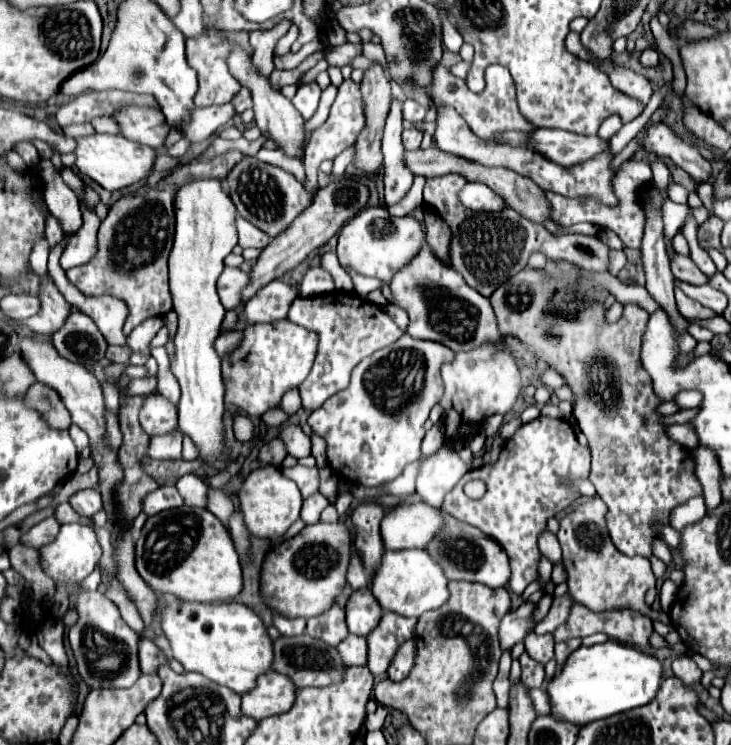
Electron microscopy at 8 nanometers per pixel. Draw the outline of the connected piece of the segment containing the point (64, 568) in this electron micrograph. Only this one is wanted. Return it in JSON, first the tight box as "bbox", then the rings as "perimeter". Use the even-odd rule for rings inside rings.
{"bbox":[40,522,102,586],"perimeter":[[[80,522],[64,524],[60,528],[60,534],[56,536],[56,540],[48,546],[42,546],[40,554],[42,554],[44,572],[48,572],[56,584],[66,586],[72,582],[82,582],[96,568],[96,564],[102,556],[102,546],[96,536],[96,526],[94,524],[80,524]]]}

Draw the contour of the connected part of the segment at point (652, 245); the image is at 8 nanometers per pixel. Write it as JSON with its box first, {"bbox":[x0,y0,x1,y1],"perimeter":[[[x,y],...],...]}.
{"bbox":[640,208,688,330],"perimeter":[[[654,208],[646,212],[646,228],[642,236],[640,254],[642,254],[644,274],[646,274],[646,290],[656,302],[662,304],[672,324],[678,330],[686,330],[688,322],[682,318],[674,302],[674,276],[670,274],[670,264],[666,256],[662,212],[654,212]]]}

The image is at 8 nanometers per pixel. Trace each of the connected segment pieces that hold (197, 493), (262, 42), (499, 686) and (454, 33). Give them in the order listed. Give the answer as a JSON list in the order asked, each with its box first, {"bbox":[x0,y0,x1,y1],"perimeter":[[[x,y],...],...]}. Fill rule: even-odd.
[{"bbox":[176,474,210,508],"perimeter":[[[186,474],[186,476],[182,476],[182,478],[176,482],[176,488],[178,488],[178,492],[180,492],[180,496],[184,498],[186,504],[206,508],[208,490],[210,490],[210,488],[208,488],[206,480],[202,480],[200,476],[196,476],[196,474]]]},{"bbox":[250,20,292,76],"perimeter":[[[282,20],[280,24],[276,24],[270,30],[254,30],[250,32],[250,44],[254,48],[254,64],[258,64],[258,72],[262,72],[262,76],[270,76],[274,70],[272,58],[274,58],[274,46],[276,42],[288,32],[288,28],[292,26],[290,20]]]},{"bbox":[494,652,512,708],"perimeter":[[[502,652],[500,658],[500,672],[494,680],[494,694],[498,700],[500,708],[508,706],[508,690],[510,690],[510,664],[512,664],[512,656],[510,652]]]},{"bbox":[436,6,462,52],"perimeter":[[[436,6],[436,8],[438,8],[438,12],[440,12],[440,20],[442,20],[442,38],[444,38],[444,44],[448,46],[448,50],[458,52],[460,46],[462,46],[462,36],[460,36],[460,32],[456,30],[456,26],[448,20],[446,10],[442,10],[440,6]]]}]

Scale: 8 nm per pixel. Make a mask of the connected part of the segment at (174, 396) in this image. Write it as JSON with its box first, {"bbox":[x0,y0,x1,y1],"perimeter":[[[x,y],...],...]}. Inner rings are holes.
{"bbox":[152,346,180,406],"perimeter":[[[160,346],[160,348],[154,348],[152,350],[152,356],[156,358],[158,362],[158,392],[162,396],[168,396],[168,400],[178,406],[178,396],[180,396],[180,388],[178,388],[178,380],[174,380],[174,376],[170,376],[170,360],[168,360],[168,354],[166,350]]]}

